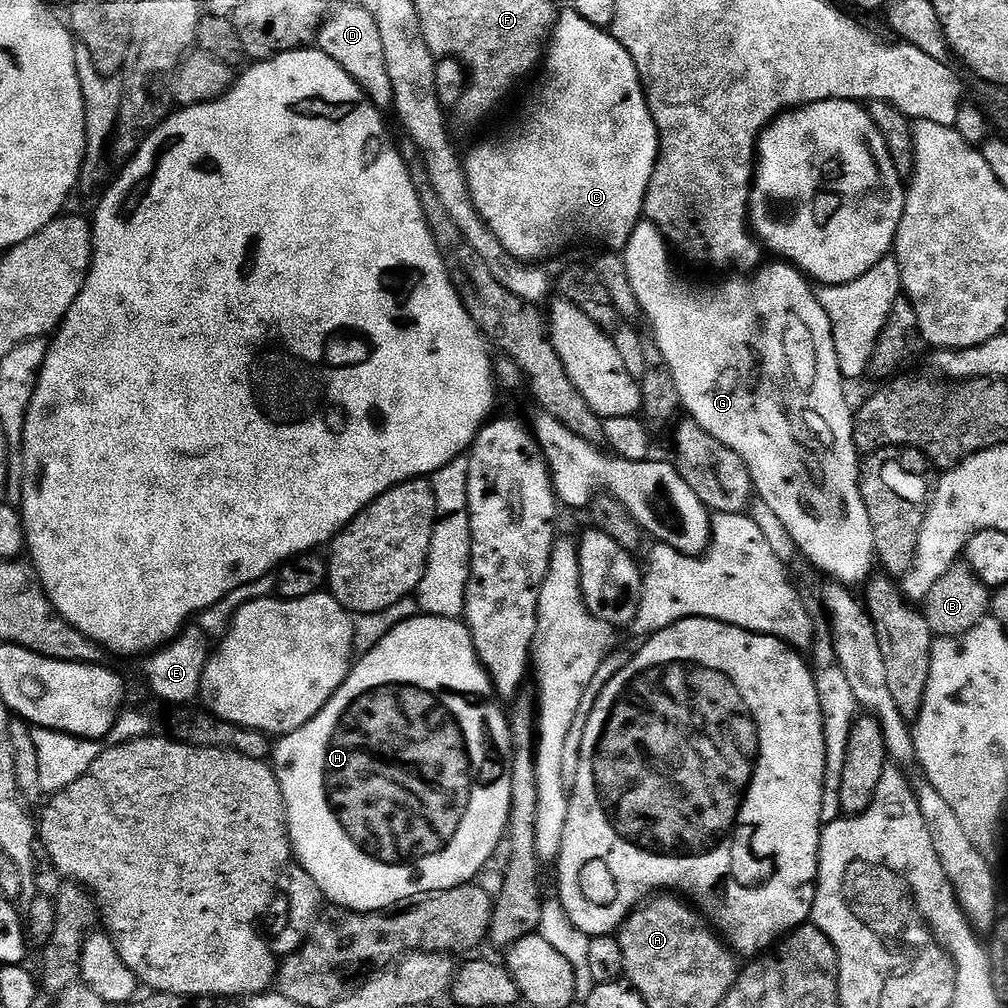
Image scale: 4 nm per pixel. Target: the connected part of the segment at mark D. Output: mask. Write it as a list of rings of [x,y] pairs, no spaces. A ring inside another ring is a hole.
[[[344,4],[341,8],[333,7],[324,17],[324,25],[320,27],[320,32],[316,35],[316,44],[319,51],[326,53],[330,58],[334,58],[334,62],[338,62],[338,66],[342,66],[346,70],[346,74],[350,74],[350,78],[354,78],[356,85],[371,98],[372,103],[377,108],[387,110],[387,108],[393,107],[394,82],[390,80],[390,70],[386,70],[386,53],[382,47],[376,13],[371,7],[363,8],[360,4]]]

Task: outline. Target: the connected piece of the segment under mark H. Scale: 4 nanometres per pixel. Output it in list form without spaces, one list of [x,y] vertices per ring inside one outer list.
[[[417,614],[412,620],[407,620],[398,626],[394,626],[394,630],[390,630],[390,634],[386,634],[386,638],[382,638],[382,642],[378,642],[378,646],[374,646],[374,650],[363,653],[353,663],[352,671],[344,679],[340,689],[330,698],[330,702],[326,702],[326,706],[318,715],[310,718],[310,722],[306,722],[298,730],[287,733],[275,741],[270,757],[270,764],[275,771],[278,782],[280,783],[280,789],[284,795],[284,810],[288,817],[288,837],[292,840],[292,851],[295,859],[298,861],[299,867],[304,868],[310,874],[310,878],[314,878],[314,882],[318,882],[321,897],[325,901],[331,902],[338,908],[348,908],[352,912],[383,912],[385,910],[395,909],[405,902],[412,902],[417,898],[431,896],[433,892],[457,888],[460,884],[466,884],[477,879],[476,875],[487,866],[488,859],[496,852],[496,847],[499,844],[501,847],[508,830],[512,743],[510,742],[510,730],[508,729],[508,714],[505,705],[502,706],[499,703],[503,704],[496,695],[496,690],[492,686],[492,680],[488,677],[488,671],[481,666],[480,659],[476,656],[476,651],[472,645],[472,636],[468,632],[467,624],[460,620],[447,620],[441,616]]]

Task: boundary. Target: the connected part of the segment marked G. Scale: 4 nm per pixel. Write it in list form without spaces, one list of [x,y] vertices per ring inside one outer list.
[[[647,222],[637,224],[634,234],[630,234],[628,245],[622,250],[622,255],[630,278],[630,286],[634,286],[634,298],[638,298],[643,319],[648,319],[648,324],[652,327],[652,336],[656,339],[653,340],[654,347],[662,350],[662,358],[666,358],[670,374],[674,374],[674,386],[678,386],[683,411],[695,420],[698,426],[702,426],[706,434],[718,438],[722,446],[730,446],[730,450],[734,450],[734,454],[742,458],[752,479],[755,495],[764,499],[770,509],[778,514],[779,521],[790,532],[803,559],[808,559],[818,571],[825,572],[829,581],[845,586],[860,583],[863,585],[873,575],[872,563],[874,565],[877,563],[878,553],[874,542],[874,530],[870,526],[870,514],[866,510],[866,502],[860,489],[862,460],[852,437],[854,408],[853,405],[848,405],[848,396],[844,393],[846,381],[838,366],[830,318],[826,310],[822,310],[813,285],[799,268],[794,268],[787,262],[772,262],[776,264],[770,265],[769,268],[761,267],[751,274],[737,275],[737,280],[724,280],[721,284],[691,284],[672,269],[673,253],[670,251],[668,241],[664,239],[656,225]]]

